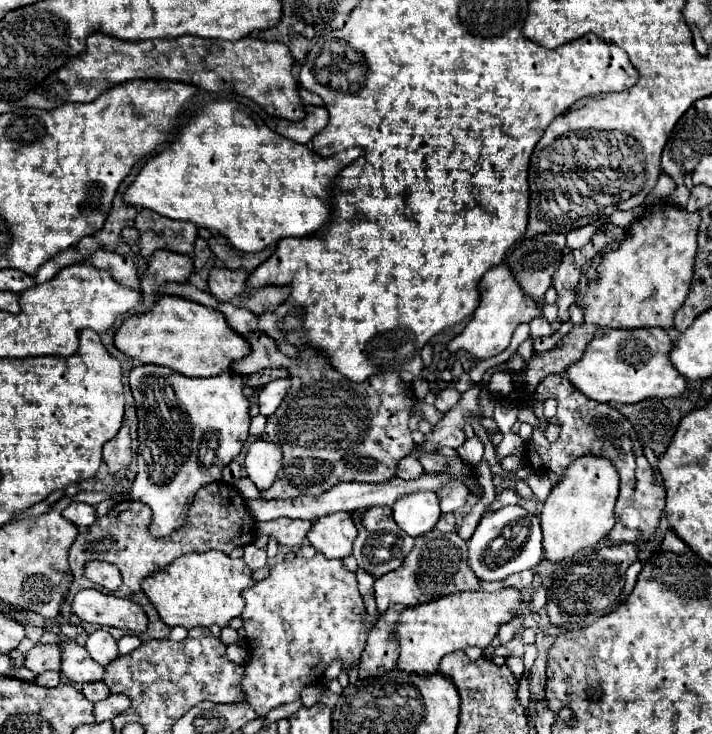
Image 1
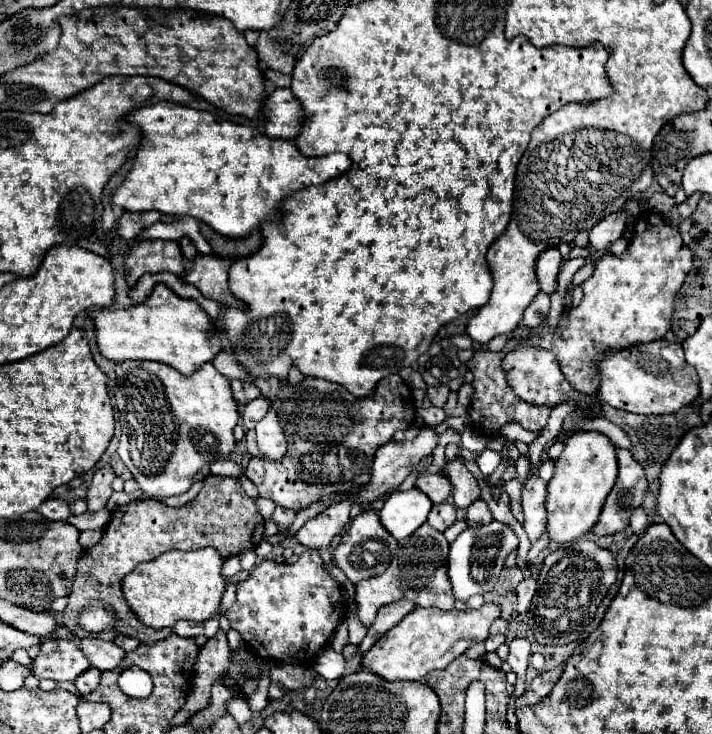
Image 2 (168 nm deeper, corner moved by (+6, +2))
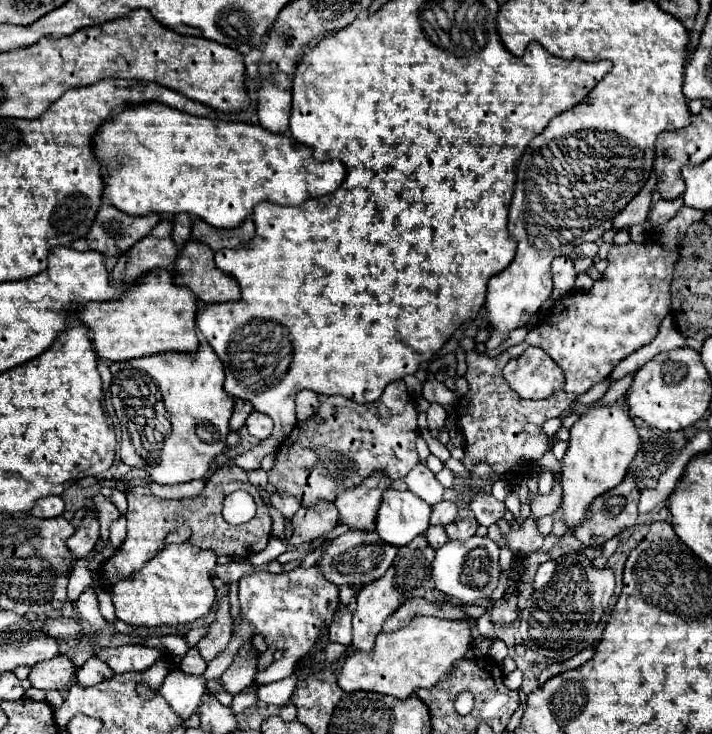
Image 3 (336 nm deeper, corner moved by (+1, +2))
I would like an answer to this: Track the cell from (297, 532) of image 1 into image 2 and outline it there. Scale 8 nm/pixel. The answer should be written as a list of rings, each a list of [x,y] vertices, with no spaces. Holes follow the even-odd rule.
[[[277,506],[275,512],[273,512],[273,516],[271,516],[271,520],[279,526],[279,534],[283,534],[283,532],[287,532],[289,526],[295,522],[295,510]]]

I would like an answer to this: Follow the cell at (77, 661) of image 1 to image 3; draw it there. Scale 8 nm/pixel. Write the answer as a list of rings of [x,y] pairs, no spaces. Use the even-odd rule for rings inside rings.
[[[60,654],[58,658],[38,662],[38,666],[32,666],[28,680],[34,688],[40,688],[40,690],[62,690],[72,682],[74,672],[76,668],[68,660],[68,656]]]

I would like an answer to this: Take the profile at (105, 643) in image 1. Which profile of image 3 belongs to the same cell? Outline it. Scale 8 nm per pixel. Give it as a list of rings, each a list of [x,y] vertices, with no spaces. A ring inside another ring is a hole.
[[[130,644],[120,648],[100,648],[96,656],[102,658],[116,674],[124,674],[124,672],[148,670],[158,660],[166,658],[166,650],[150,648],[142,644]]]

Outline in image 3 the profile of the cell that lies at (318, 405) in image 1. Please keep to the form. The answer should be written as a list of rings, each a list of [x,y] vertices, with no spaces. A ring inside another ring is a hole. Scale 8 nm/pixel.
[[[402,380],[390,382],[384,388],[384,394],[374,404],[356,404],[344,396],[318,396],[320,410],[306,422],[298,422],[292,434],[280,444],[276,454],[276,464],[268,472],[268,480],[276,486],[278,492],[288,492],[296,496],[302,506],[310,508],[318,500],[334,502],[340,492],[356,488],[374,472],[382,472],[390,482],[404,478],[412,466],[418,464],[418,454],[414,442],[418,438],[416,408],[410,398],[406,384]]]

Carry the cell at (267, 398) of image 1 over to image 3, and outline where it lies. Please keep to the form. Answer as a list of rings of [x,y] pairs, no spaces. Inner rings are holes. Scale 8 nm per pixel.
[[[254,410],[254,412],[248,416],[248,420],[246,420],[246,428],[248,428],[248,432],[250,432],[254,438],[264,440],[264,438],[268,438],[268,436],[272,434],[272,420],[270,420],[266,414],[260,414],[260,412]]]

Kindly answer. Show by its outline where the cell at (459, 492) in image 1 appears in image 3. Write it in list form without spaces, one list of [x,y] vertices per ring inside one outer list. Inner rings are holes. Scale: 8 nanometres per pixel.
[[[416,464],[416,466],[406,474],[404,482],[406,482],[406,486],[408,486],[410,492],[414,492],[418,498],[422,498],[424,502],[428,502],[430,506],[442,502],[444,488],[438,486],[434,474],[432,474],[424,464]]]

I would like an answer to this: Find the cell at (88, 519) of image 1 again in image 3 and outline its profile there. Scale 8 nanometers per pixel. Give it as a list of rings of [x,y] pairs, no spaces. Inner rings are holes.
[[[44,496],[30,510],[30,514],[34,514],[36,518],[54,518],[60,516],[62,512],[64,512],[64,502],[60,496]]]

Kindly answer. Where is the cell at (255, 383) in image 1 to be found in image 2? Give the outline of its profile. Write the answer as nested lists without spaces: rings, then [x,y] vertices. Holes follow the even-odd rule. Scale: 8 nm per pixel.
[[[231,380],[231,388],[233,388],[233,396],[237,398],[239,404],[247,404],[253,398],[259,398],[261,396],[261,390],[257,390],[257,386],[253,386],[251,382]]]

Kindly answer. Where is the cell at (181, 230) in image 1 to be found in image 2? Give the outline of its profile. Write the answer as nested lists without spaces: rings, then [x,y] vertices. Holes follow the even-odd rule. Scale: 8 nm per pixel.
[[[125,212],[121,218],[119,218],[119,234],[125,238],[125,240],[133,240],[137,234],[141,234],[143,228],[149,228],[151,224],[159,222],[161,220],[161,212]]]

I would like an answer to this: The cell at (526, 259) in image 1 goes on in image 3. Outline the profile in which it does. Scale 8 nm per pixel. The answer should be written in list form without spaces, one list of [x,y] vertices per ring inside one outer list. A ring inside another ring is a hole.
[[[558,256],[551,264],[554,300],[575,291],[576,270],[574,262],[568,256]]]

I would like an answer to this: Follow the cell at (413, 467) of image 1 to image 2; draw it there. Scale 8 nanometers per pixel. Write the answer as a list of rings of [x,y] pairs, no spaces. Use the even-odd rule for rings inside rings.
[[[351,495],[345,502],[339,502],[337,506],[329,506],[315,518],[307,520],[305,526],[295,534],[295,538],[305,548],[315,548],[315,550],[331,548],[331,540],[343,532],[343,526],[349,520],[349,510],[351,510],[353,498],[354,495]]]

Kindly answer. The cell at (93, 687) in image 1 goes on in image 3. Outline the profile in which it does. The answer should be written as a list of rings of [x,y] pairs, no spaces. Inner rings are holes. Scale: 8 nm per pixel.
[[[92,656],[86,660],[86,664],[82,668],[76,670],[76,678],[82,686],[94,686],[106,678],[110,678],[114,672],[108,668],[106,662],[102,662],[100,658]]]

